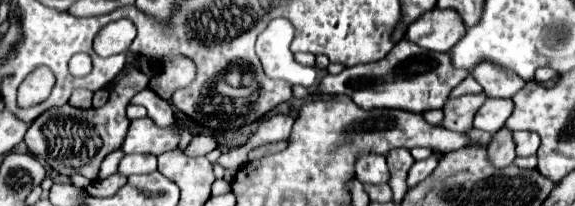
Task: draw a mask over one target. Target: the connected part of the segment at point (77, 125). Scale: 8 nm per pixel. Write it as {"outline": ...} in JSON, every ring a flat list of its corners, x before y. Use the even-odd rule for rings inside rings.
{"outline":[[129,54,127,56,127,68,117,86,111,90,111,96,107,100,105,106,101,108,91,108,91,110,79,110,73,106,61,106,61,108,51,108,45,114,41,114,27,130,25,134,25,144,29,148,29,152,37,158,43,160,79,160,77,172,85,178,89,178,91,182,97,180,99,176,99,166,103,162,103,158,121,148,121,142,127,134,129,128,129,118,125,116,125,108,131,102,131,98,141,92,143,88,149,86,149,78,145,74,141,74,135,66,133,66,135,56]]}

